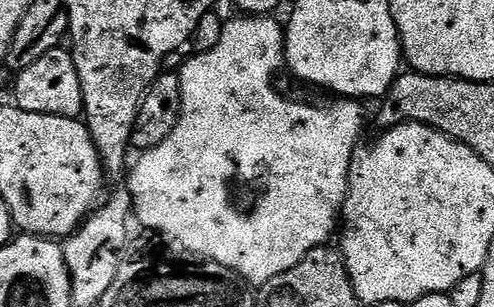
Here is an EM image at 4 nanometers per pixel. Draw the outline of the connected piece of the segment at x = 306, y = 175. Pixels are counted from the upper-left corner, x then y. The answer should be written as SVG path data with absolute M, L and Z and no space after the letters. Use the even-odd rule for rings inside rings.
M273 16L237 17L241 18L233 18L222 25L219 44L215 44L215 48L202 49L201 54L195 55L194 58L186 57L185 65L179 71L183 88L183 108L179 116L179 124L175 124L171 136L167 136L163 144L144 151L138 157L141 159L133 166L133 175L129 178L129 190L133 193L131 210L136 221L138 218L147 229L154 230L157 234L166 234L171 241L178 242L189 256L219 264L233 271L237 277L245 279L246 283L260 288L267 280L287 272L287 268L295 268L295 264L299 264L299 260L303 260L303 256L307 256L307 252L311 252L316 246L326 245L332 234L334 237L339 226L341 210L345 206L345 197L349 191L349 169L353 153L362 141L361 129L365 126L365 114L361 111L362 103L357 100L337 100L334 101L337 102L334 106L312 106L309 102L292 102L291 99L284 98L277 91L276 78L277 73L285 66L285 26L277 23L276 17ZM235 174L261 190L259 208L239 190L235 190L235 182L233 182Z

